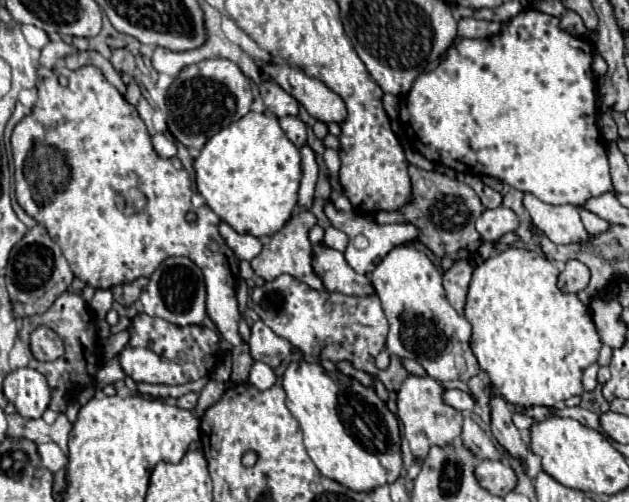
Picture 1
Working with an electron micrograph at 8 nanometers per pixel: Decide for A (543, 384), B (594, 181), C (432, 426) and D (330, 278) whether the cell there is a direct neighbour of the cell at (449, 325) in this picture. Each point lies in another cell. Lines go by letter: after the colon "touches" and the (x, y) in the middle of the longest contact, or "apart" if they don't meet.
A: touches (470, 330)
B: apart
C: touches (434, 378)
D: touches (369, 280)

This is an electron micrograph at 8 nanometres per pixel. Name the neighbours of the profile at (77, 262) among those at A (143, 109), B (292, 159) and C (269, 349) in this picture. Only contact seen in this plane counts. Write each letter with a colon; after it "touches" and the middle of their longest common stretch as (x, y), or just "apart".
A: touches (140, 116)
B: touches (213, 212)
C: touches (248, 352)

